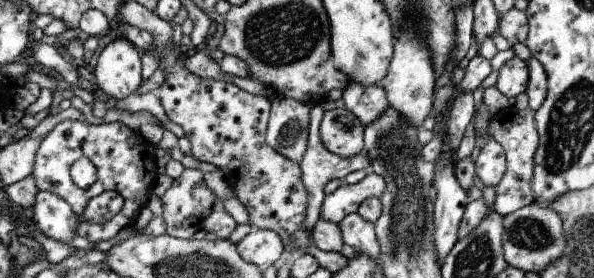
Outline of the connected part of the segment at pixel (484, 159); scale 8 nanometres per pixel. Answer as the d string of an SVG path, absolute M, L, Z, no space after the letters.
M490 136L490 141L480 151L475 161L475 172L486 187L496 189L507 170L504 148Z

